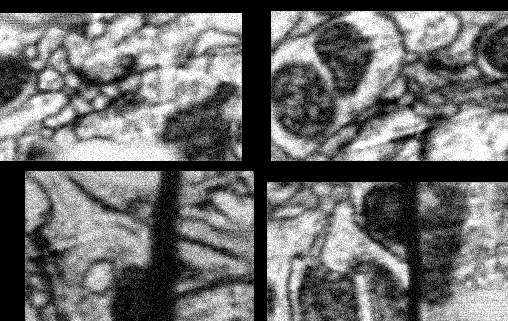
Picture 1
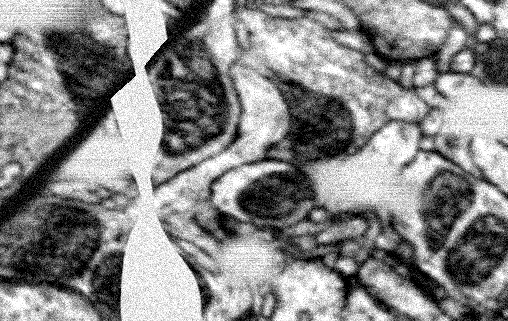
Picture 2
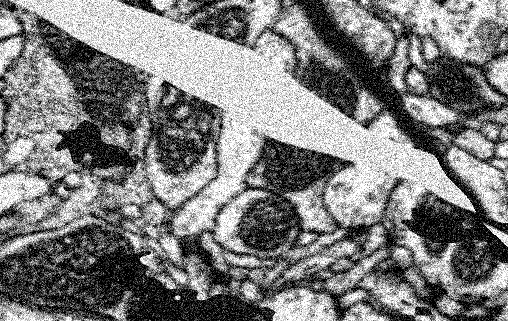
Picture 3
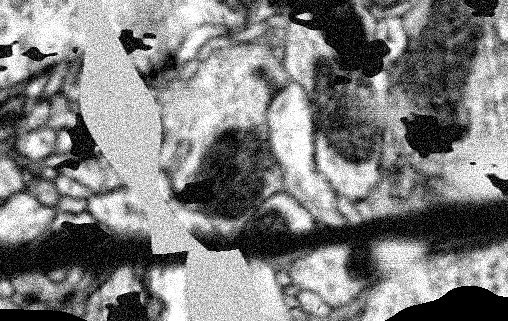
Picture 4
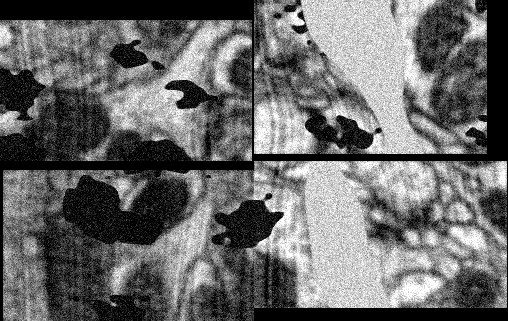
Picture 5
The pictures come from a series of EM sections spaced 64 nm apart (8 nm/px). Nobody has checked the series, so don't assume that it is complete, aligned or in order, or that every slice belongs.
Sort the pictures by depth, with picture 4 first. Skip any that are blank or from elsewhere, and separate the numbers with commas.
4, 3, 2, 1, 5

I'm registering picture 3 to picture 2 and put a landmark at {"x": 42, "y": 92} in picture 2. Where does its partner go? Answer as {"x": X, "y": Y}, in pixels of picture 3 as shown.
{"x": 45, "y": 84}

